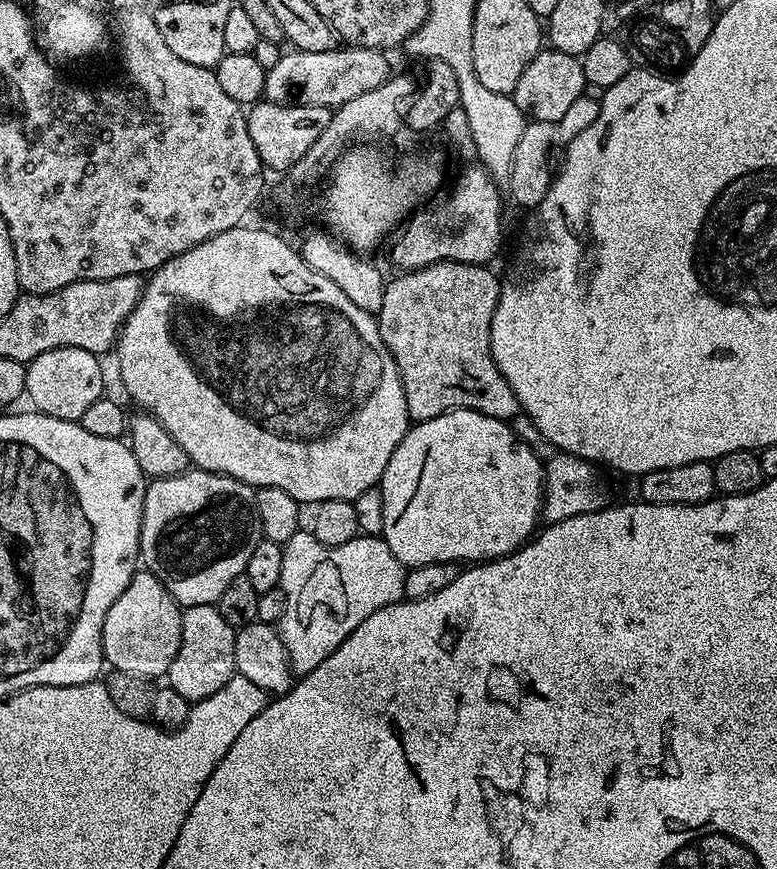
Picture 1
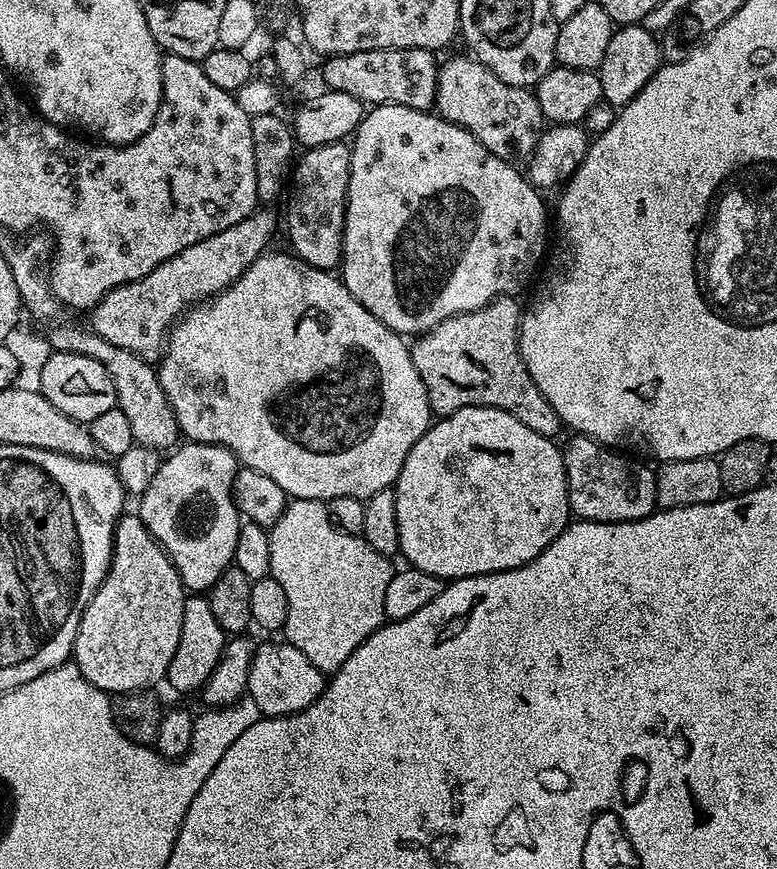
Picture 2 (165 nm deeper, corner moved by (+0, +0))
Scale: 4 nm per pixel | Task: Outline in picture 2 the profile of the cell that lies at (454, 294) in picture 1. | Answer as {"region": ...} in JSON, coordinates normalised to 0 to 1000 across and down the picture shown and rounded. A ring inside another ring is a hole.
{"region":[[[663,339],[638,341],[624,354],[598,359],[596,364],[574,366],[544,387],[534,388],[528,400],[530,415],[548,444],[551,461],[562,480],[578,479],[596,470],[640,470],[651,472],[651,476],[662,476],[662,481],[667,481],[672,490],[682,490],[687,499],[716,504],[719,503],[719,497],[723,497],[718,476],[713,476],[713,467],[708,467],[708,463],[698,458],[698,449],[687,444],[687,435],[682,435],[669,411],[672,350],[664,344]]]}

